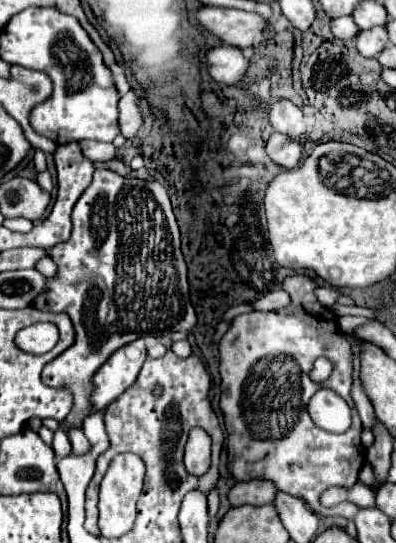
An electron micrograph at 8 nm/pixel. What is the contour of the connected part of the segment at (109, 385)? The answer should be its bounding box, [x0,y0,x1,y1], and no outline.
[91,338,147,410]

